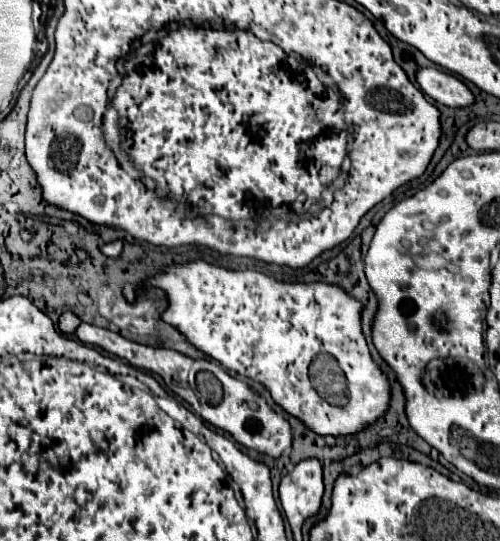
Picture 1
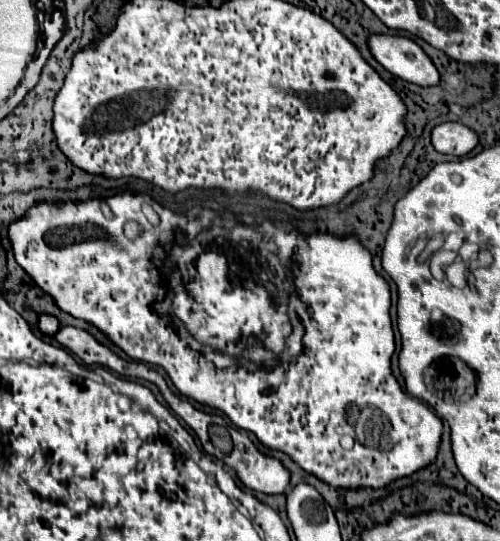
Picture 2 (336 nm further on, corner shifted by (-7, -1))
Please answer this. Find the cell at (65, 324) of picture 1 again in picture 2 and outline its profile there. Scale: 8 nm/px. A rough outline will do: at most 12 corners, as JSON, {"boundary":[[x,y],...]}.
{"boundary":[[40,315],[38,329],[44,335],[54,335],[60,323],[52,315]]}

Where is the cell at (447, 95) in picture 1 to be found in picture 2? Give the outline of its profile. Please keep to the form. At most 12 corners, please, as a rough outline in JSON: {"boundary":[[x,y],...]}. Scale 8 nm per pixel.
{"boundary":[[372,33],[368,49],[386,71],[438,85],[430,57],[404,35]]}

